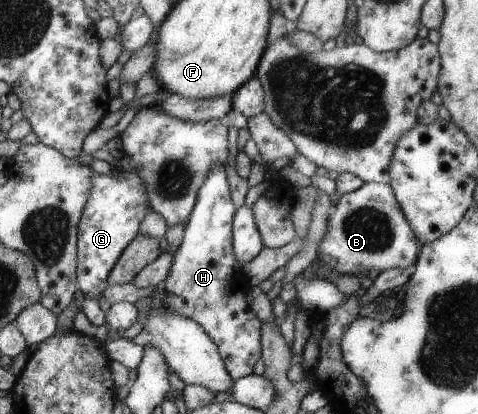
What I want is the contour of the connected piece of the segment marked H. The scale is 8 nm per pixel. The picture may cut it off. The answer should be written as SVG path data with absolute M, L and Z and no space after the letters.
M221 164L211 166L197 191L177 250L172 255L160 253L130 281L136 288L163 284L165 297L157 301L158 305L205 328L233 381L251 374L253 365L261 358L261 323L247 304L250 285L243 274L242 265L233 256L231 235L234 212L225 168Z

